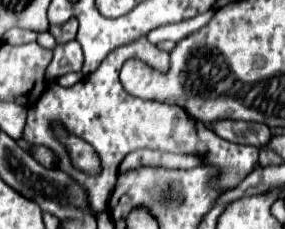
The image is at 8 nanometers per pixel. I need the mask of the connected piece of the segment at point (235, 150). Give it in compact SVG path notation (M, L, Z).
M139 38L133 44L121 46L113 50L101 64L99 68L85 76L81 82L77 82L73 88L63 88L59 84L49 84L47 90L41 94L37 104L28 108L27 126L25 126L25 140L33 146L46 146L49 149L61 149L51 130L49 120L61 120L65 128L89 142L101 156L103 162L103 172L97 178L91 178L79 170L75 170L69 162L67 152L57 155L57 168L65 170L71 174L75 182L81 182L85 186L85 196L89 200L89 206L95 212L101 212L107 208L107 200L113 194L113 186L117 182L117 168L121 160L135 152L135 150L161 150L161 152L177 152L177 154L193 154L201 158L203 166L213 166L219 170L219 174L211 180L211 186L217 190L231 190L239 186L257 166L259 166L259 148L255 146L245 146L245 144L233 144L223 138L219 138L213 130L209 130L205 124L189 116L183 108L167 102L157 102L153 100L145 101L133 94L127 94L121 80L119 80L119 70L121 66L137 58L151 66L157 72L167 72L169 70L169 52L159 50L157 46L149 44L147 38Z

